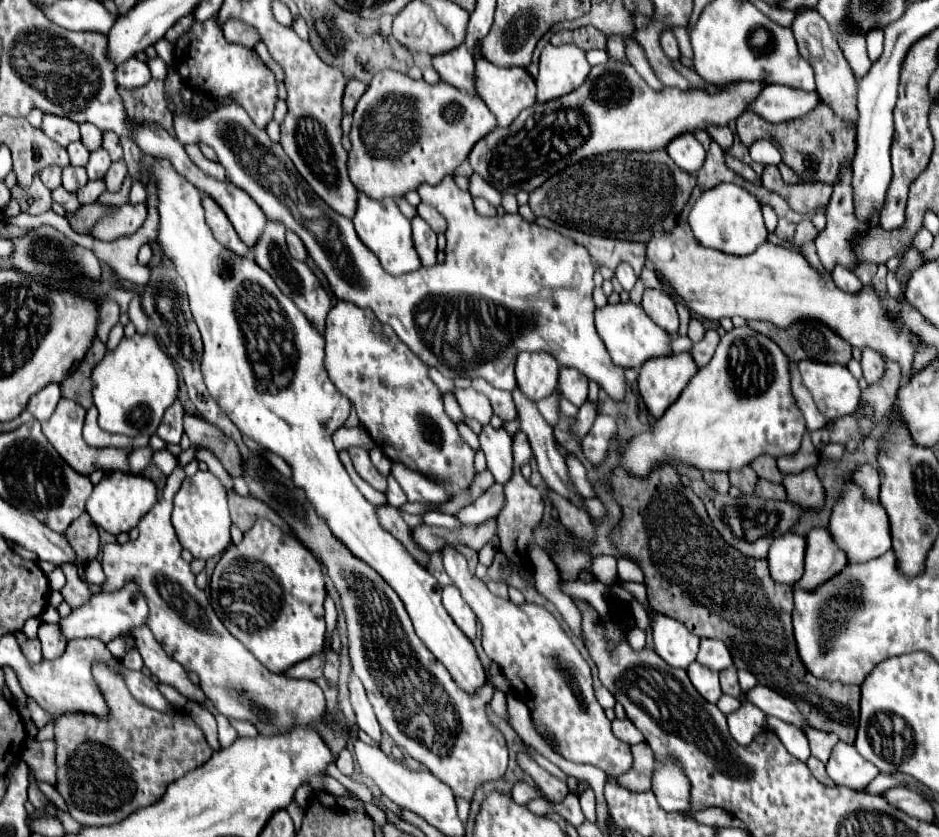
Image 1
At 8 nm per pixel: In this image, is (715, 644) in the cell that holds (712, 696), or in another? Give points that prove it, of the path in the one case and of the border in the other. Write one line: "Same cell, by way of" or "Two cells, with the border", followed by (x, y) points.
Two cells, with the border (696, 660), (701, 665), (707, 666), (709, 669), (719, 672)

